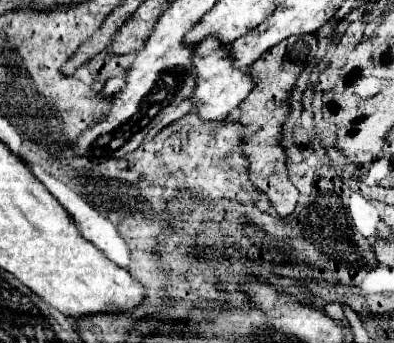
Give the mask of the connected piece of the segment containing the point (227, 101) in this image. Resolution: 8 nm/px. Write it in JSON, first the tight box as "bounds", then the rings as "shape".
{"bounds":[190,39,254,121],"shape":[[[204,39],[194,49],[192,67],[196,73],[196,87],[190,93],[190,99],[192,99],[192,107],[196,109],[202,121],[216,121],[216,119],[228,117],[242,103],[242,99],[246,99],[246,95],[254,87],[254,81],[250,75],[230,65],[230,57],[224,51],[224,47],[218,45],[218,39]]]}

